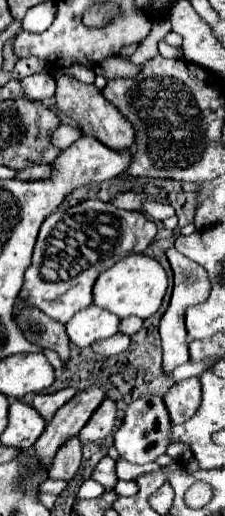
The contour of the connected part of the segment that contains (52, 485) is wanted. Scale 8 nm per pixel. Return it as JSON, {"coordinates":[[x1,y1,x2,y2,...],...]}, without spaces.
{"coordinates":[[48,478,46,482,40,484,42,492,52,492,52,494,60,494,66,486,68,486,66,480,56,480,56,478]]}

